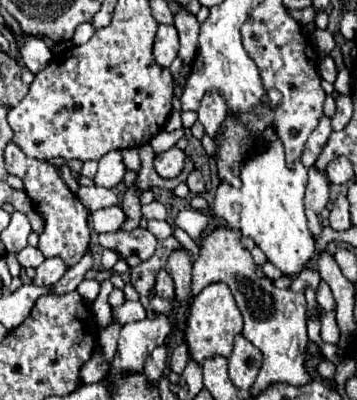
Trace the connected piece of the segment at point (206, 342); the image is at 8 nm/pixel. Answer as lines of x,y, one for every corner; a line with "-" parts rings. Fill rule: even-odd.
214,283
204,287
192,301
190,313
186,319
186,343
190,349
190,357
202,365
208,357
232,353
232,339
242,331
242,315
234,303
230,289
224,283

